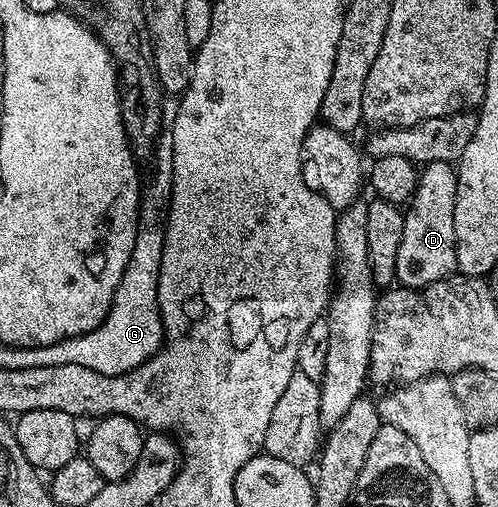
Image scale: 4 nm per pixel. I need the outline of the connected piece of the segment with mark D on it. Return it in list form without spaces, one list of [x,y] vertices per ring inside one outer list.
[[[433,161],[431,165],[422,165],[418,174],[418,186],[414,197],[408,202],[409,208],[404,216],[404,239],[400,239],[400,251],[396,251],[396,281],[399,286],[408,289],[422,289],[437,281],[443,281],[457,270],[456,263],[456,183],[457,172],[448,167],[445,161]]]

